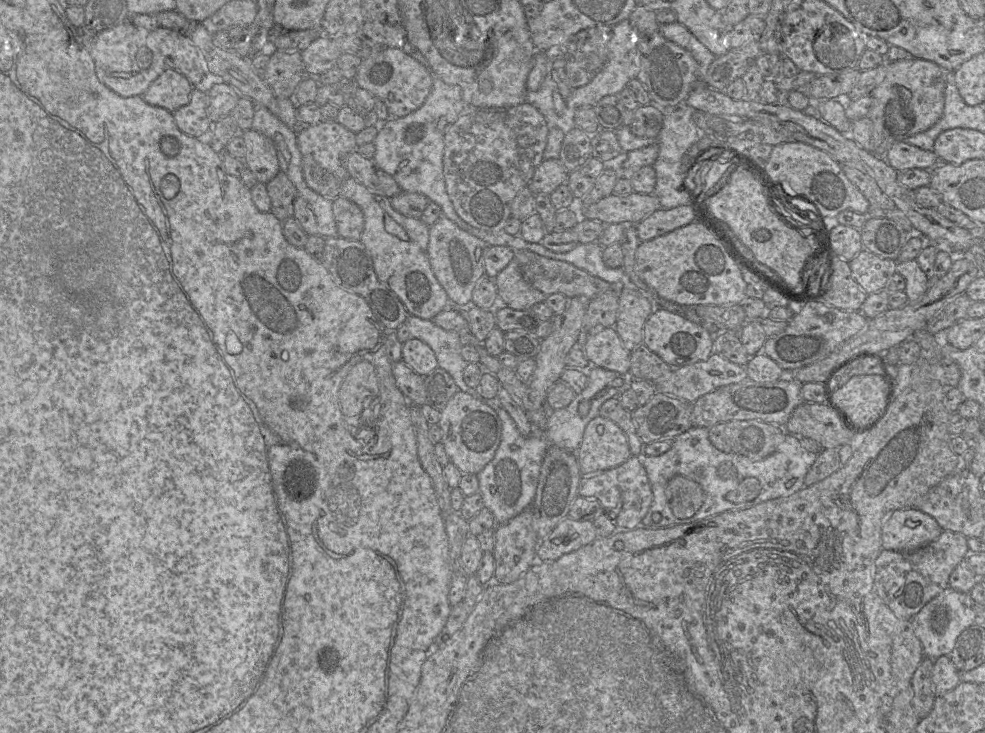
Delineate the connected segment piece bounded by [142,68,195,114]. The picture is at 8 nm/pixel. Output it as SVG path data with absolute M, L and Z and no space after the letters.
M166 68L142 97L148 104L164 108L173 114L189 103L194 88L184 75Z

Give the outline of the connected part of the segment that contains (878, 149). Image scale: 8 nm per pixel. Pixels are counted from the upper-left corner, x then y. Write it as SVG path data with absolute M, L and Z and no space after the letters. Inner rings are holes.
M915 57L890 62L884 80L869 94L873 99L868 114L873 123L873 154L885 158L894 143L934 126L943 114L945 87L946 71L935 62Z

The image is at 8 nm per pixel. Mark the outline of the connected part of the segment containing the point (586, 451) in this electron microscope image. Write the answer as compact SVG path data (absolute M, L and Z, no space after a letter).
M600 415L586 426L577 450L582 475L615 468L631 456L623 430L612 420Z

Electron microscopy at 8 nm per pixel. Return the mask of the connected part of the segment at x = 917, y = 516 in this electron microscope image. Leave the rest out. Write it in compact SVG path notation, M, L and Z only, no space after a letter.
M917 508L896 510L884 521L882 548L914 551L939 538L942 531L933 517Z

